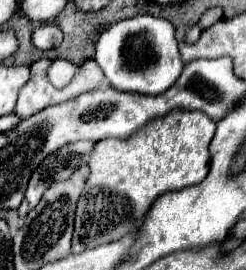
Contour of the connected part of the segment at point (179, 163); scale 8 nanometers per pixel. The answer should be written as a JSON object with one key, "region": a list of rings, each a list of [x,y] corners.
{"region":[[[173,109],[143,125],[129,139],[103,139],[89,155],[89,179],[75,211],[73,253],[125,237],[145,217],[151,203],[167,193],[197,185],[209,171],[209,143],[215,123],[203,111]]]}

